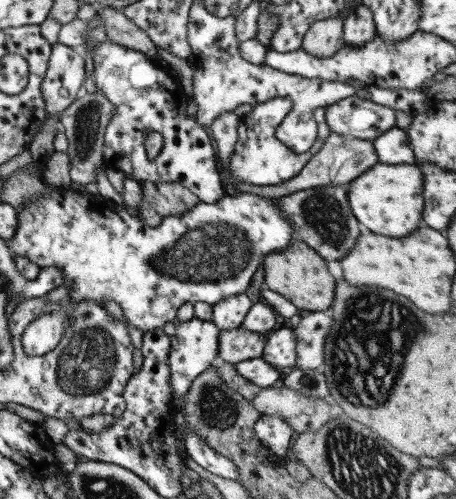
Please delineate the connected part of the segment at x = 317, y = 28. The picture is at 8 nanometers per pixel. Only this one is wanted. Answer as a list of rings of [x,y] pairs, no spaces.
[[[330,17],[312,23],[302,37],[300,49],[310,57],[332,57],[344,46],[342,23],[343,17]]]

